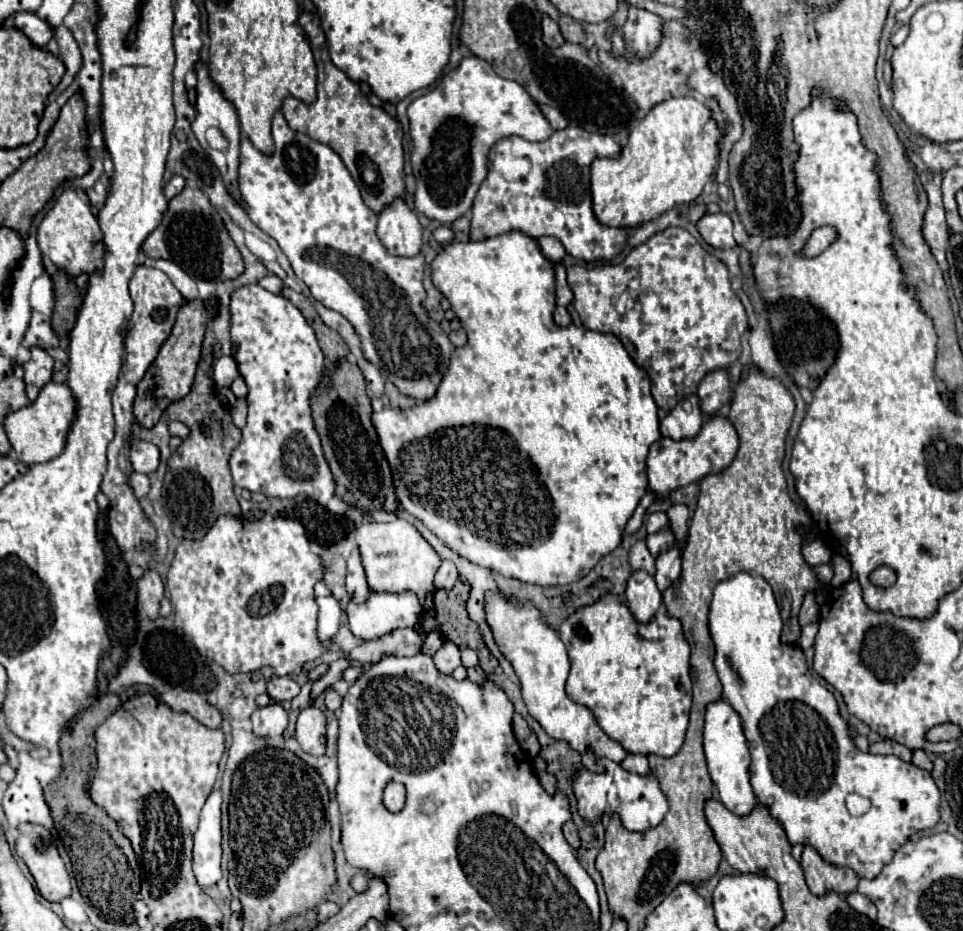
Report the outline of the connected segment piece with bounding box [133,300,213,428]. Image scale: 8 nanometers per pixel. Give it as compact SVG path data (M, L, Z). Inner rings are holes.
M201 300L187 302L187 304L181 306L177 322L175 322L175 326L171 330L171 336L165 340L165 344L161 346L157 358L153 360L149 370L145 372L143 380L137 384L137 396L135 396L135 402L133 402L133 416L135 416L135 422L139 426L153 428L159 422L163 410L171 402L177 402L177 400L181 400L183 396L189 394L189 390L193 386L197 362L201 358L205 322L209 320L211 314L213 314L213 308L207 310Z

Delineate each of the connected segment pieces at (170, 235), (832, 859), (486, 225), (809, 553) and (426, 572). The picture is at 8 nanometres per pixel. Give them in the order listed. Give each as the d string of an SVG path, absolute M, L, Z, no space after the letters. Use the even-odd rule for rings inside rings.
M185 186L181 194L169 200L161 224L147 236L147 240L141 246L141 252L147 258L165 258L175 262L193 280L223 282L237 278L245 270L235 242L229 238L217 210L211 210L209 198L201 190L189 186Z
M737 572L735 576L719 582L715 586L715 592L713 592L713 602L711 602L711 612L709 612L709 632L711 632L711 638L715 642L715 668L717 668L717 674L719 674L719 680L723 684L723 698L741 714L743 718L743 730L745 730L745 738L747 738L747 744L749 744L749 752L751 752L751 766L749 766L749 774L751 774L751 786L755 790L755 796L761 804L769 806L769 812L775 820L781 822L787 838L789 838L789 844L809 844L813 846L821 858L833 866L841 866L841 868L851 868L855 870L855 874L859 878L875 878L881 868L885 864L891 862L893 854L897 852L897 848L901 844L907 842L907 838L919 830L929 830L933 828L937 822L939 822L939 802L941 802L941 792L937 788L937 784L933 782L931 778L931 772L927 770L921 770L917 768L915 764L911 762L905 762L897 756L873 756L873 754L865 754L861 752L855 742L853 742L853 736L851 736L851 726L849 722L841 716L839 712L839 706L837 706L837 700L835 696L823 688L811 674L809 674L809 668L807 668L807 662L805 662L805 654L803 650L797 646L797 644L783 644L781 642L781 614L779 614L779 606L777 606L777 600L775 600L775 594L773 594L773 588L769 586L769 582L765 582L761 576L755 576L755 574L749 574L749 572ZM851 792L857 792L865 798L871 800L871 808L867 814L863 816L851 816L845 808L845 798L851 794Z
M579 126L557 130L549 140L543 142L527 142L519 136L511 136L511 142L537 146L527 152L531 170L525 178L515 182L507 182L495 172L489 174L473 202L469 238L483 240L509 230L521 230L535 240L541 236L559 238L565 250L577 260L599 262L615 258L627 242L627 230L607 228L595 220L589 192L589 166L595 158L617 156L621 146L611 136L593 134L581 130Z
M811 540L809 544L805 544L803 546L803 556L813 568L817 568L825 562L831 562L831 550L821 540Z
M401 518L391 522L365 522L357 530L357 544L361 552L361 564L367 576L367 586L371 592L413 592L419 598L423 610L431 618L435 618L433 576L441 560L413 524Z

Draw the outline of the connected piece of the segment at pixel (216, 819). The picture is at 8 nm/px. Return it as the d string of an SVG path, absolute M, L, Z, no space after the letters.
M213 790L201 810L199 828L195 832L195 848L193 848L193 872L197 882L203 888L215 886L221 880L221 794Z

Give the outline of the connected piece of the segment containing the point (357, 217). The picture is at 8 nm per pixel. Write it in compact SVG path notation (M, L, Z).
M277 110L273 116L273 144L273 154L263 154L249 142L245 134L241 134L239 194L247 216L253 224L277 240L289 258L295 276L309 286L313 298L325 308L339 312L353 326L355 334L361 338L361 348L367 362L375 364L377 368L395 368L389 372L387 380L393 382L401 394L417 400L433 398L443 374L447 372L449 356L455 346L423 308L425 288L421 280L425 256L391 256L385 246L381 246L381 240L375 236L375 212L365 206L361 192L343 160L329 146L309 138L307 134L291 130L281 110Z

